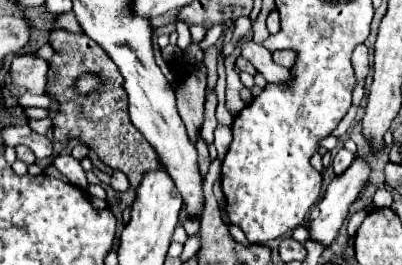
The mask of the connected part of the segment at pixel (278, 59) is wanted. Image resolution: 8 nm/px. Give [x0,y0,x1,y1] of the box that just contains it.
[272,49,296,67]

